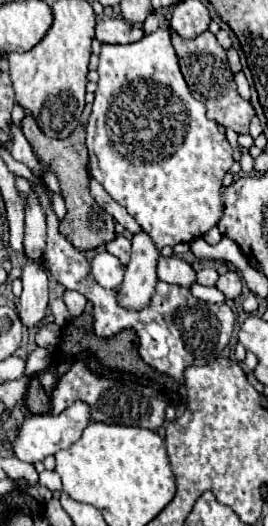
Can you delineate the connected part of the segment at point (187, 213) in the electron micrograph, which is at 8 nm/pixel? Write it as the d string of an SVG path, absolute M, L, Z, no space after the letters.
M158 29L128 45L102 45L98 75L96 99L86 125L90 175L114 201L128 209L158 249L202 237L220 221L220 187L234 159L232 147L218 131L216 121L206 117L204 103L192 97L180 73L170 31Z

